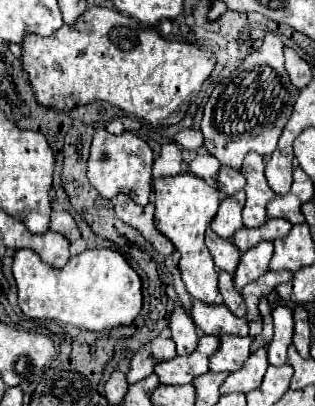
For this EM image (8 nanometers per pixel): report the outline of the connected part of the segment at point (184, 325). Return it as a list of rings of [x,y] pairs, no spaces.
[[[175,307],[169,317],[169,329],[171,329],[171,339],[175,341],[177,355],[189,355],[193,347],[197,347],[197,329],[193,319],[183,307]]]

